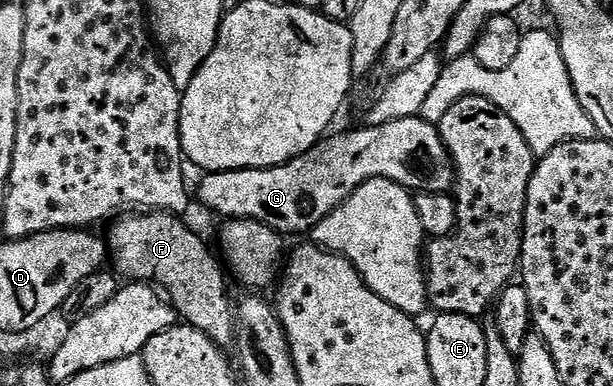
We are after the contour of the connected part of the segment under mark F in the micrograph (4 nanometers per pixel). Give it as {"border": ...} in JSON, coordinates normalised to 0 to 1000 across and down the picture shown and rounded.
{"border":[[[269,547],[206,552],[188,565],[178,580],[179,640],[176,630],[178,658],[179,650],[186,658],[184,699],[201,725],[256,738],[292,829],[326,852],[359,902],[369,904],[385,878],[385,806],[378,775],[375,785],[369,767],[364,684],[356,684],[334,624],[290,567],[295,565],[289,554]]]}

